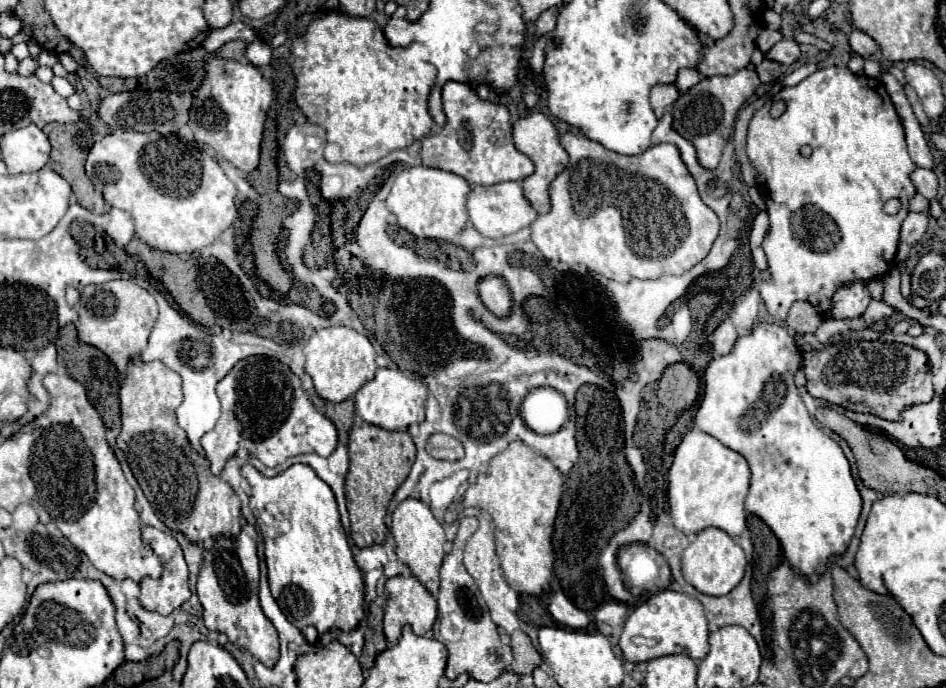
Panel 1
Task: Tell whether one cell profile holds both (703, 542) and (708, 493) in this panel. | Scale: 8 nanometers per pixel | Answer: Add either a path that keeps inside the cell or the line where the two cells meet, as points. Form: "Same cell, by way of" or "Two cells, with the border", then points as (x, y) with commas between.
Two cells, with the border (697, 534), (701, 532), (701, 530), (705, 530), (705, 528), (710, 528)

